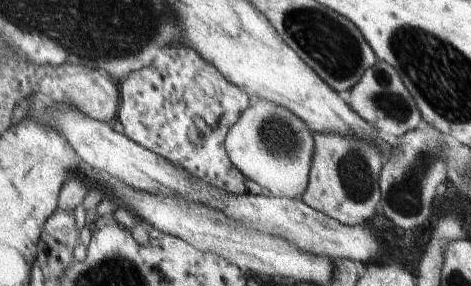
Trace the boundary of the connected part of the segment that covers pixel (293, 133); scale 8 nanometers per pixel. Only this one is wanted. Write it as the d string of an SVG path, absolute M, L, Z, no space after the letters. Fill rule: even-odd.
M254 99L252 106L244 110L239 121L227 134L226 149L232 164L240 169L246 178L259 184L261 188L265 188L267 193L275 197L302 199L309 184L315 141L313 131L306 122L286 107L281 107L264 99Z

